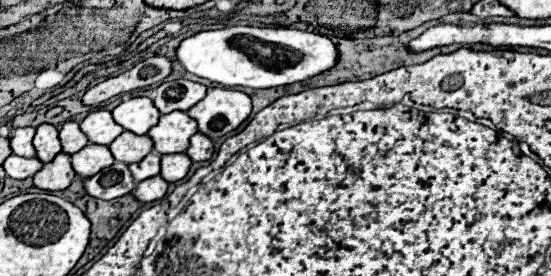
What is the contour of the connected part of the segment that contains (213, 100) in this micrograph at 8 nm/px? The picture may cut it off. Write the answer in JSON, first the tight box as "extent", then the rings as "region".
{"extent":[187,86,251,140],"region":[[[213,86],[187,114],[197,120],[199,132],[217,140],[247,120],[251,114],[251,98],[241,90]]]}

